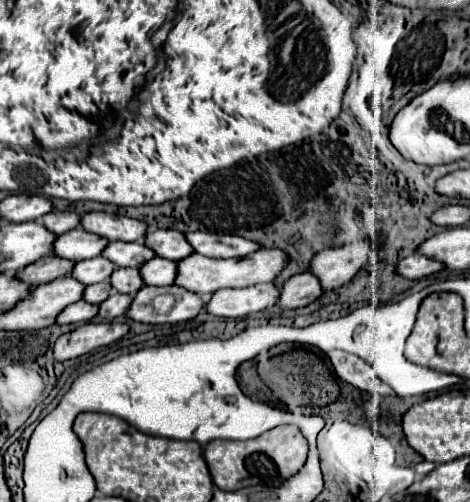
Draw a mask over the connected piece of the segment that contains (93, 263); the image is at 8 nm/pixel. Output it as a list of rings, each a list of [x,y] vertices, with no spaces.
[[[96,256],[90,260],[80,260],[74,264],[72,272],[68,274],[70,278],[76,278],[82,284],[96,284],[96,282],[104,282],[106,278],[110,278],[110,270],[114,270],[116,266],[106,262],[106,258]]]

